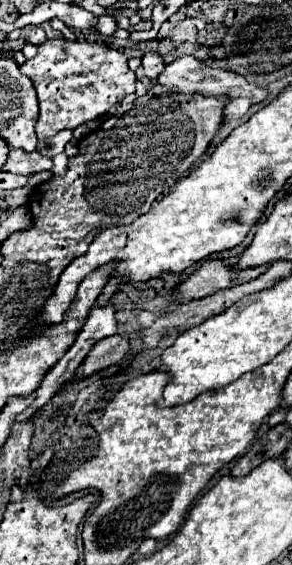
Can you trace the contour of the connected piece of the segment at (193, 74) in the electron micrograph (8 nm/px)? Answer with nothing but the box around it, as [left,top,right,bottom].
[158,57,268,103]

